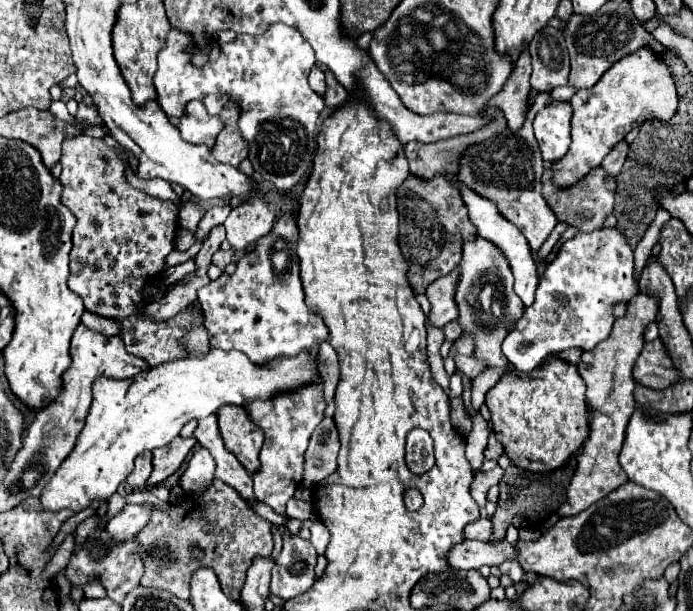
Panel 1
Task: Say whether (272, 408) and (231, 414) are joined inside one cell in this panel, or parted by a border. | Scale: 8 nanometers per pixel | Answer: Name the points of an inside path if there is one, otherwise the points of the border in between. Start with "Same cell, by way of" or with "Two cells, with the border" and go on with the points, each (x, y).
Two cells, with the border (244, 406), (251, 421), (258, 425), (264, 433), (264, 443), (259, 455), (261, 468), (257, 473), (252, 474)

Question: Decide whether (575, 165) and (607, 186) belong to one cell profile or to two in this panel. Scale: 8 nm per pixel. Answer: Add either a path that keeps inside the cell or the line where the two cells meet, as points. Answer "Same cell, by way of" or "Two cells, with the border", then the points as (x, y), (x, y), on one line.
Two cells, with the border (561, 189), (574, 188), (575, 185), (579, 184), (579, 181), (587, 178), (587, 175), (593, 169), (600, 166)

